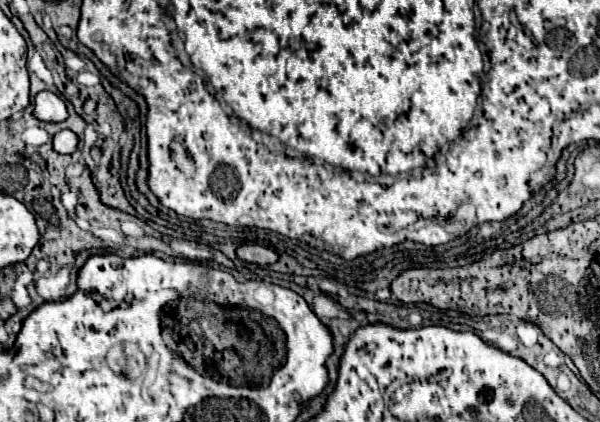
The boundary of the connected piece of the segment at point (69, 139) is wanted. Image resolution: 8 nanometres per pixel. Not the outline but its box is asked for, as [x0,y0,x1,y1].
[54,130,78,154]

